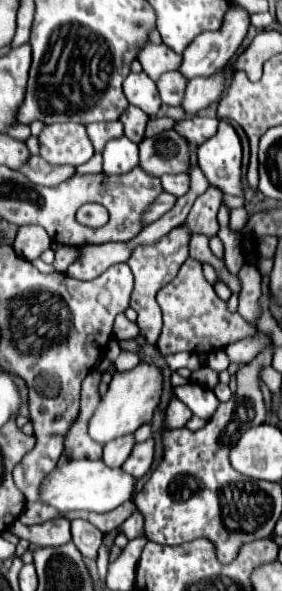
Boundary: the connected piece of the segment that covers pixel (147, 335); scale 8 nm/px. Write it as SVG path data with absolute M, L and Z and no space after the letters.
M178 226L168 236L164 236L158 244L138 246L128 260L128 266L132 268L132 274L134 274L134 290L132 290L130 308L134 308L138 312L140 336L150 346L156 346L158 336L160 336L160 328L162 328L162 314L160 314L160 306L156 302L156 292L178 274L180 266L188 258L188 242L190 242L190 232L184 226Z

